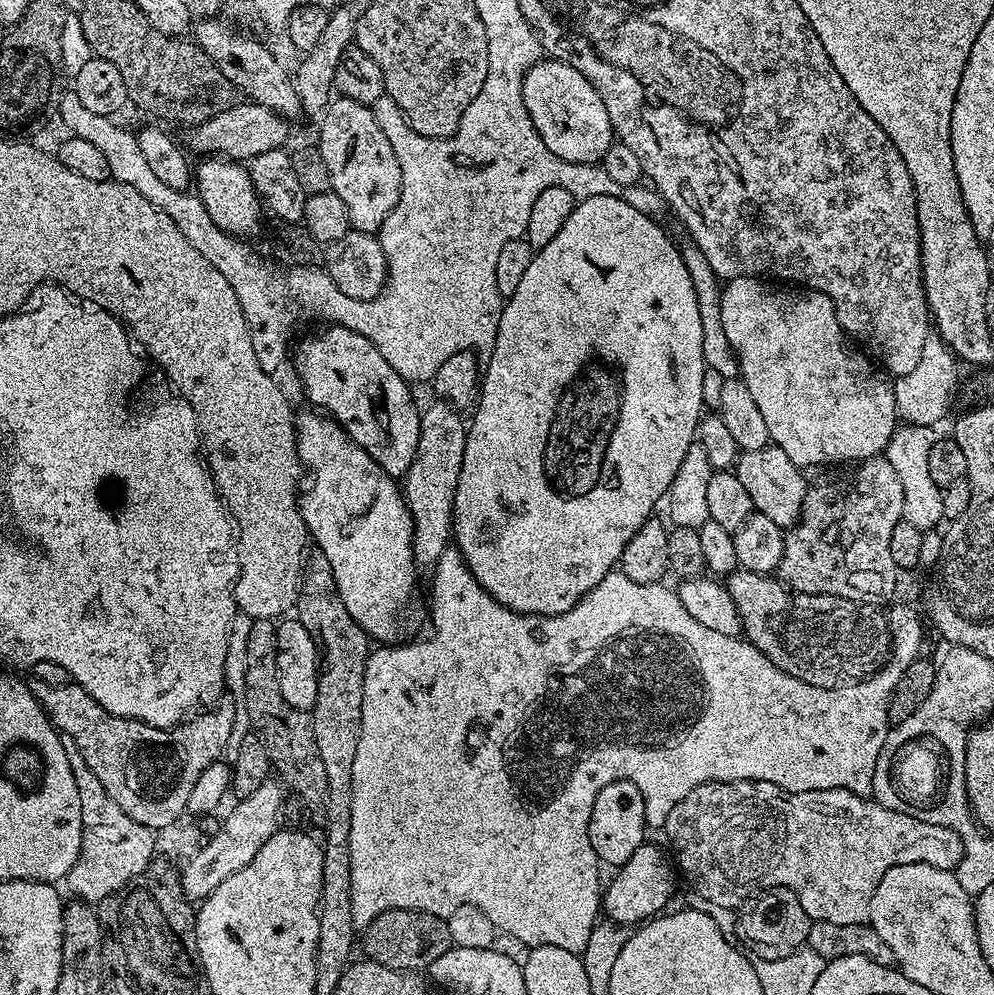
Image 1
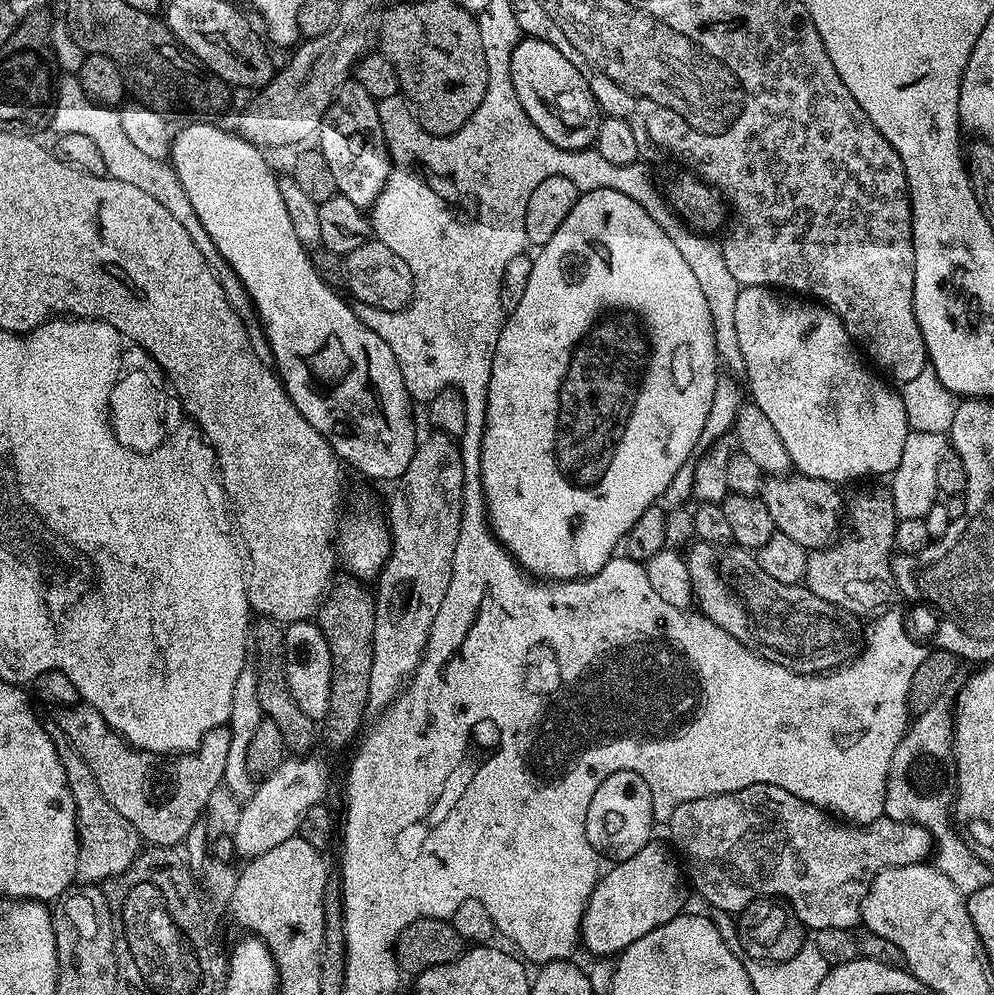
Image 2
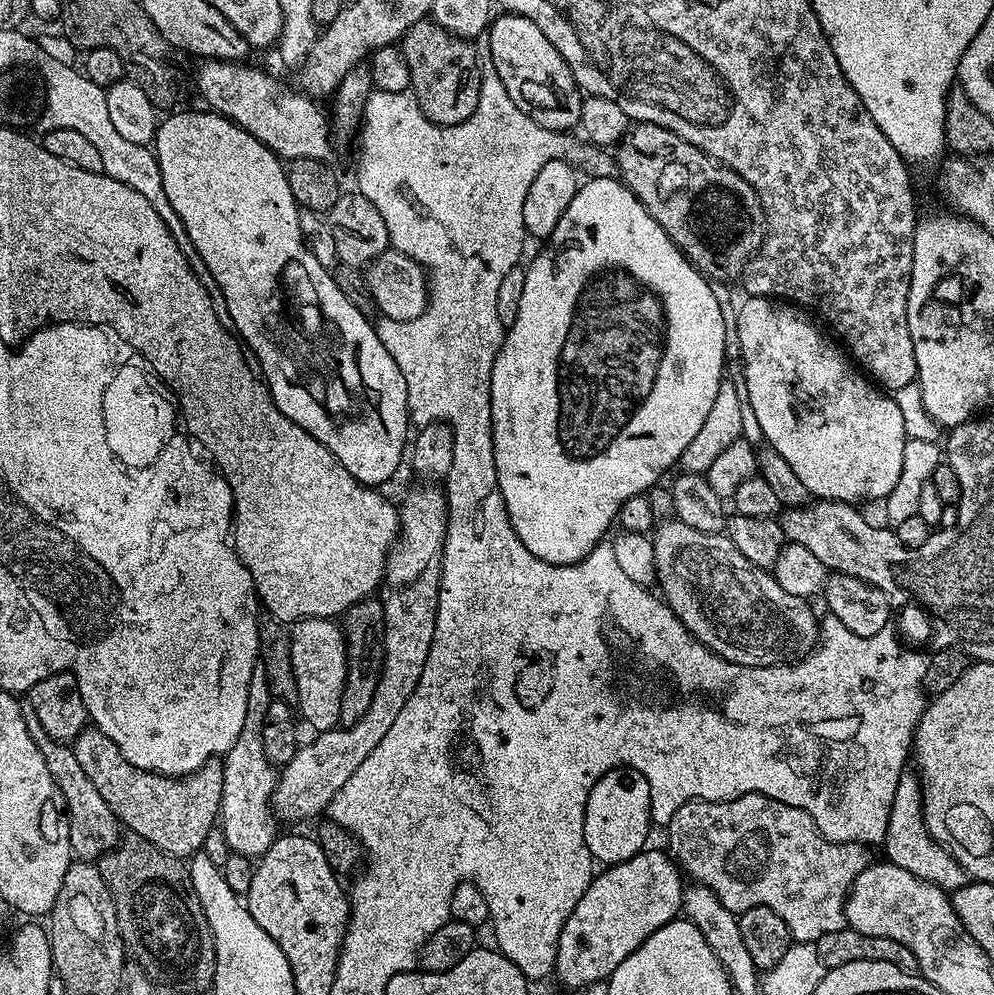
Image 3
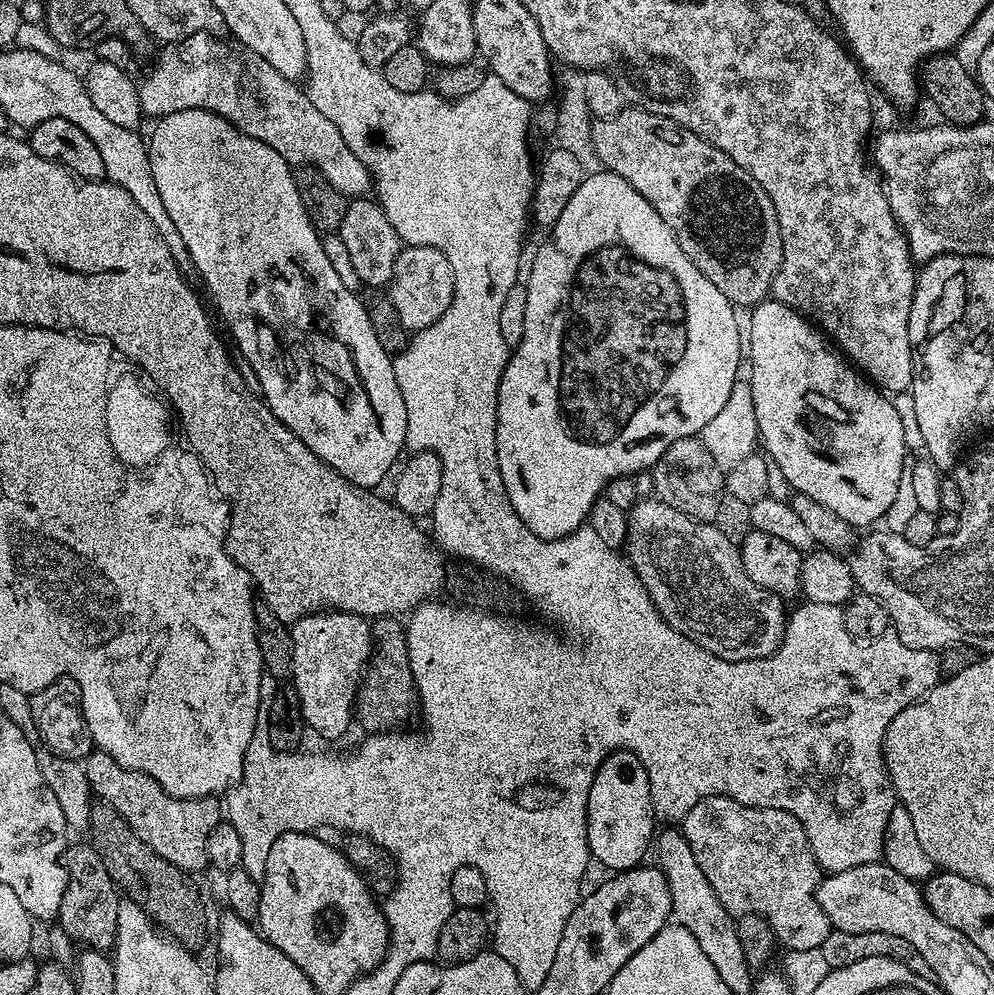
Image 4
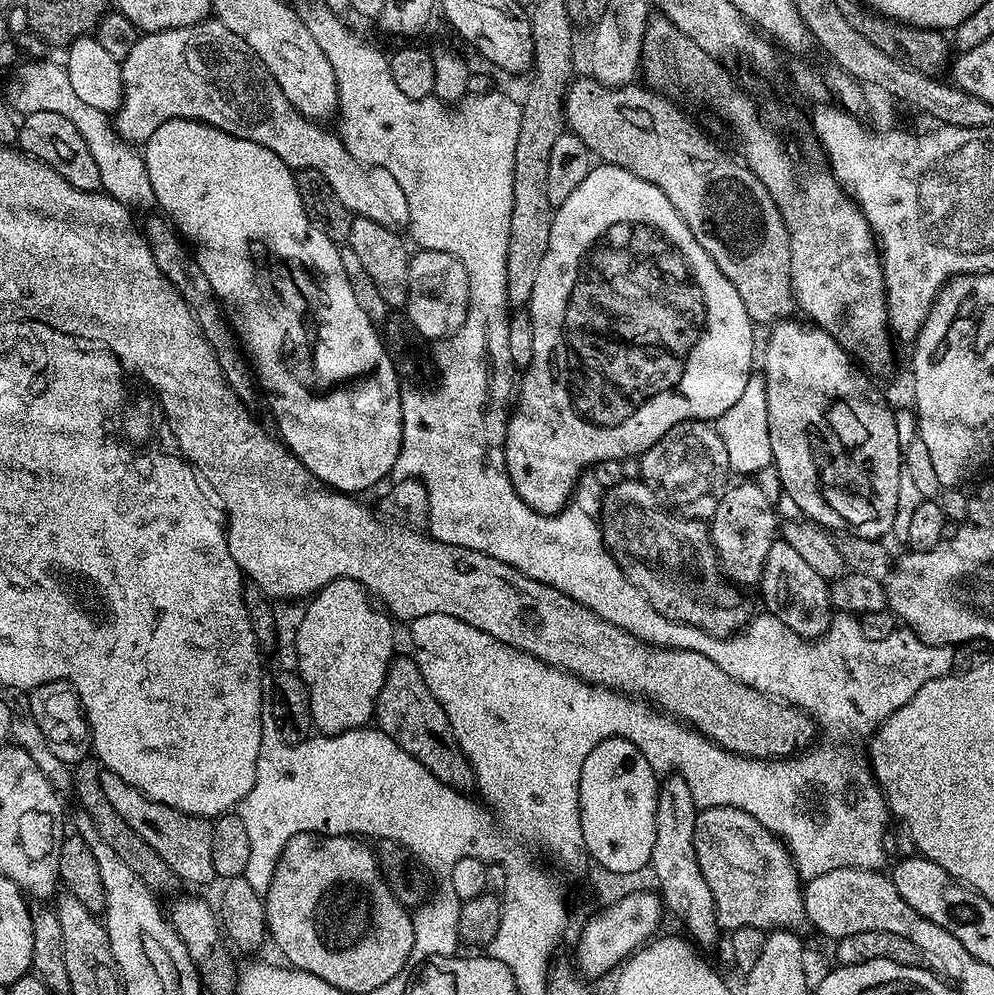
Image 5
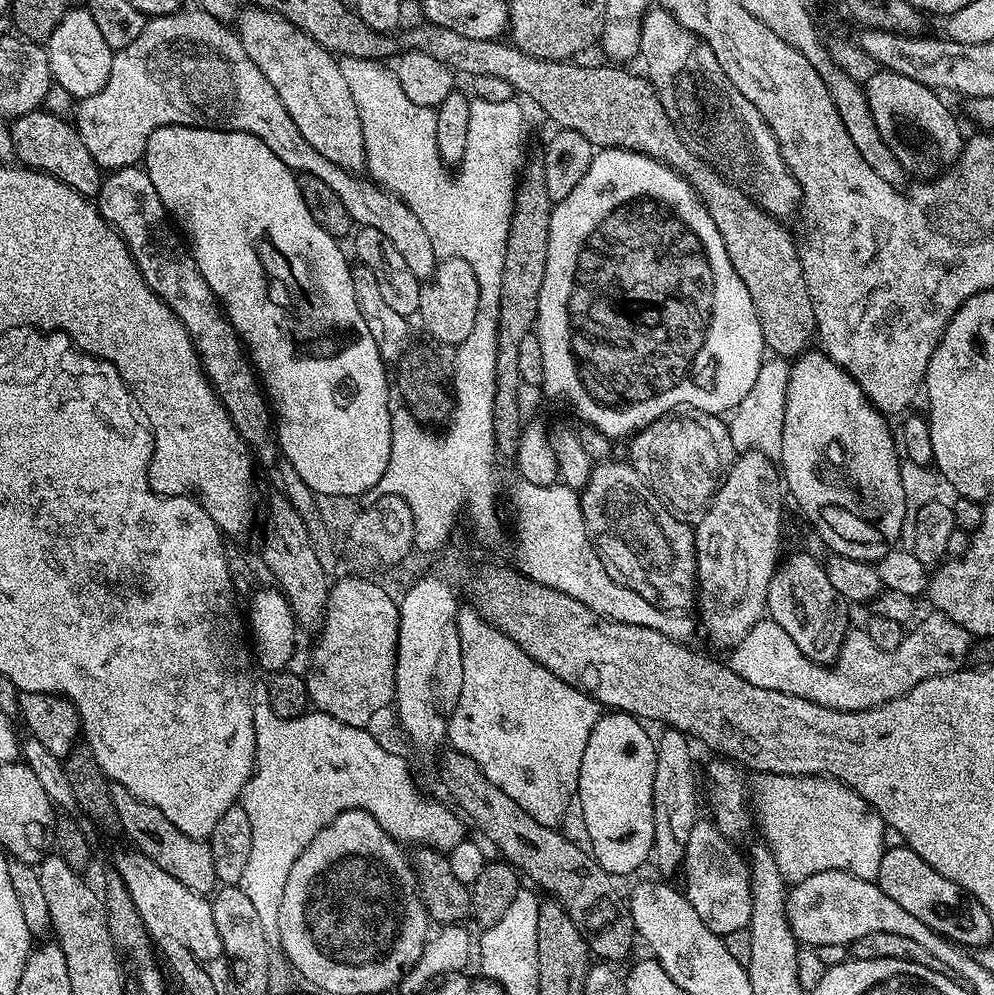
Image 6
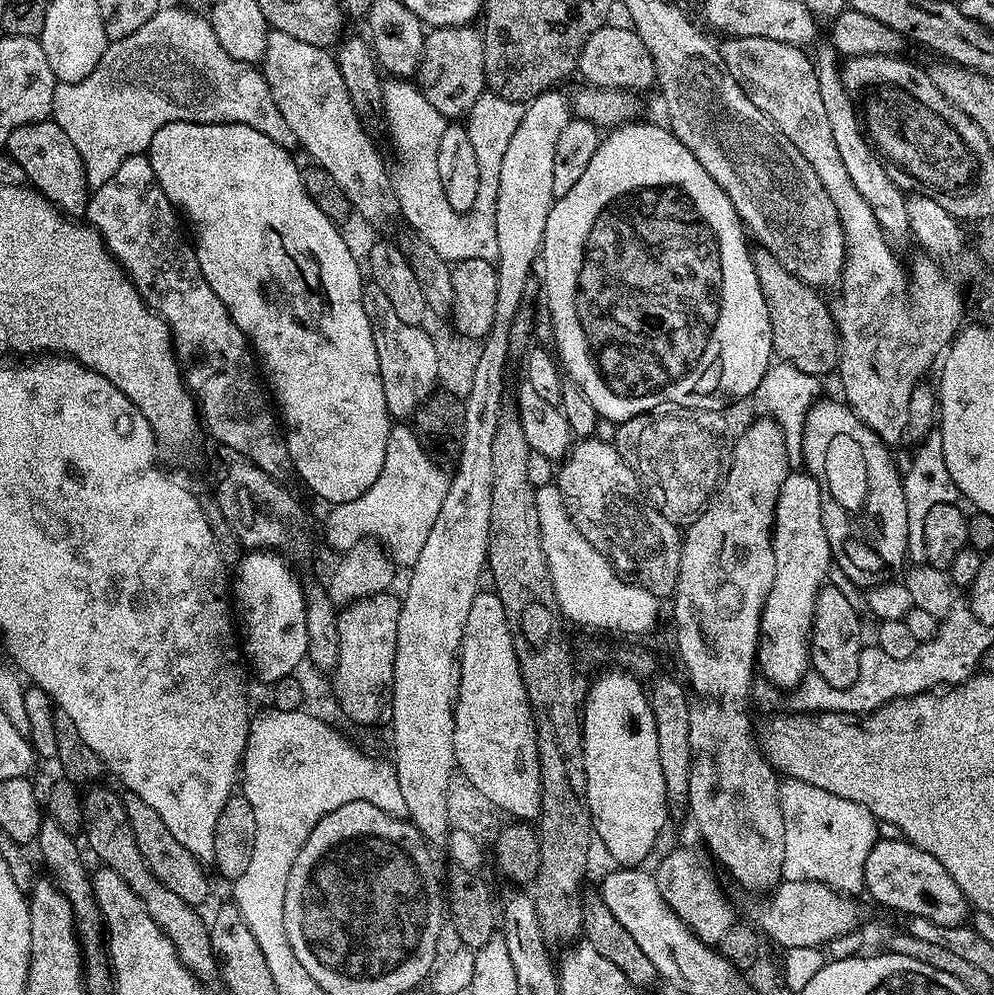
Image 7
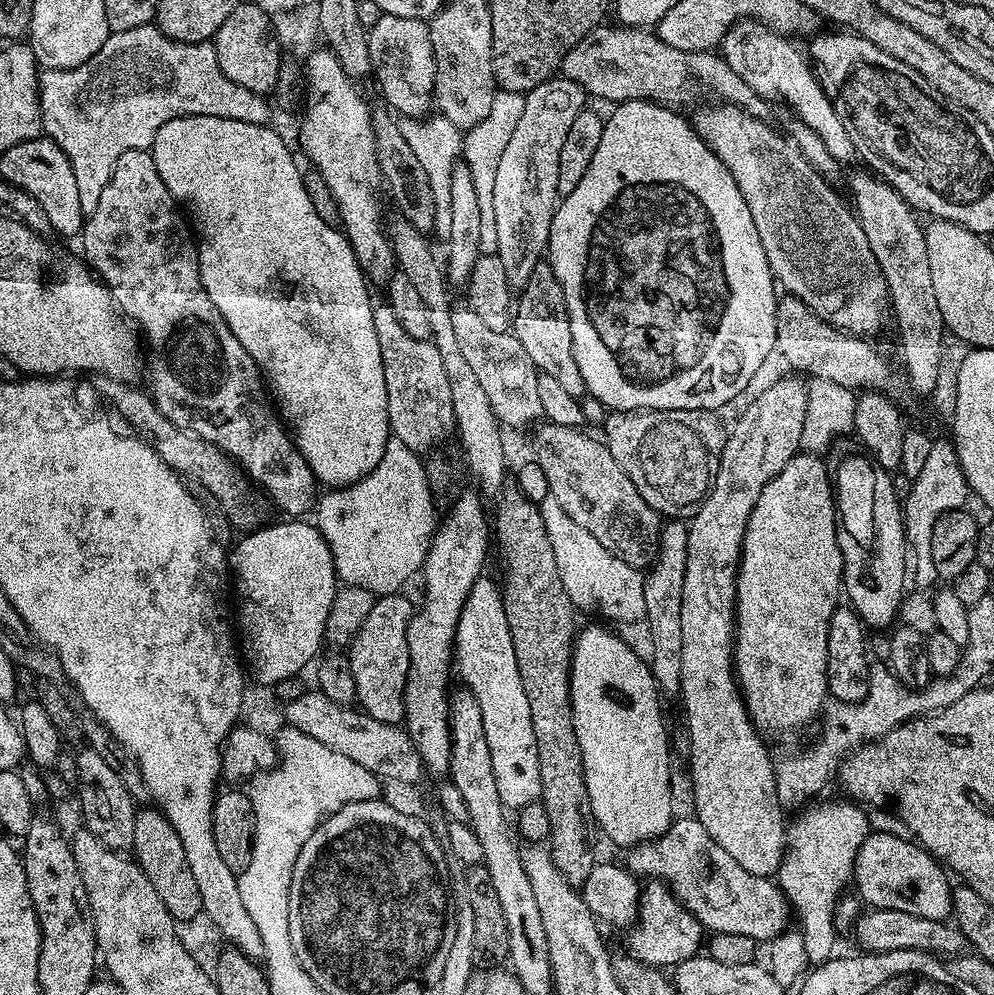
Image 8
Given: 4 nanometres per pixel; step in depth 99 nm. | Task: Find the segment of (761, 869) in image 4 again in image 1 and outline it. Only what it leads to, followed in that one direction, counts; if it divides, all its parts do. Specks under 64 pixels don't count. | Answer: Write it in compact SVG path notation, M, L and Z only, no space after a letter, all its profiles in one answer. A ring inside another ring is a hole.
M761 780L710 782L690 790L690 794L686 794L686 798L682 798L682 802L678 802L678 806L674 806L674 810L670 810L662 832L663 835L668 835L669 845L667 844L667 847L674 857L675 867L682 873L683 879L685 876L692 883L693 889L691 891L695 895L701 896L704 900L714 902L723 908L736 910L745 901L751 900L765 890L788 888L797 895L802 908L811 921L821 920L822 922L834 922L835 924L862 924L867 921L868 911L870 910L870 898L874 898L874 890L878 890L878 882L882 882L882 874L886 874L886 870L890 870L894 866L925 864L926 866L934 866L938 870L950 872L960 865L960 859L964 853L962 842L958 838L958 834L954 834L954 830L937 824L931 819L919 821L918 818L912 818L909 814L899 813L898 810L886 810L886 806L876 803L875 800L848 792L845 788L787 792L770 782L762 782Z

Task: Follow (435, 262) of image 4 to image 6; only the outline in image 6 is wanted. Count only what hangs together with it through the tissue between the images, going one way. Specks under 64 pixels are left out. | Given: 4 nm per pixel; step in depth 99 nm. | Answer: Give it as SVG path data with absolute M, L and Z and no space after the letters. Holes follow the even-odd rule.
M445 256L437 263L432 279L422 287L418 320L424 323L425 330L437 340L437 345L461 344L466 342L470 330L474 330L474 318L478 318L479 298L478 278L474 276L470 262Z

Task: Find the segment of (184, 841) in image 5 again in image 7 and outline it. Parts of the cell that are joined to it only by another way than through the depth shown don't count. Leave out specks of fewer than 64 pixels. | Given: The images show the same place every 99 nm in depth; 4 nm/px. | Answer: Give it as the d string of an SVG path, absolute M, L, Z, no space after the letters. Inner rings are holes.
M125 791L122 796L124 805L126 806L126 818L130 818L130 830L134 830L134 842L138 842L138 850L142 850L142 858L146 858L146 866L150 866L150 870L154 874L154 878L158 878L158 882L162 882L162 886L166 886L166 890L170 890L174 894L178 894L178 898L182 898L182 902L193 906L201 906L208 900L208 876L205 865L194 858L194 854L190 854L190 850L186 850L186 846L181 846L174 839L174 834L170 834L170 829L166 827L166 822L162 822L162 818L158 818L156 811L150 806L146 806L146 802L142 802L142 798L138 798L138 794Z

